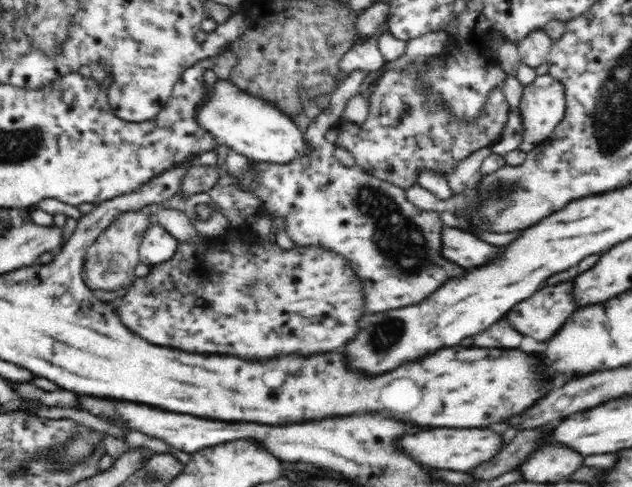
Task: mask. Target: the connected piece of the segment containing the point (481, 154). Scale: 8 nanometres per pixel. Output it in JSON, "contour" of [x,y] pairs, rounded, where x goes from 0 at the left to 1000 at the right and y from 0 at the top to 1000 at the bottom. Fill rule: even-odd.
{"contour":[[[777,300],[755,306],[745,320],[729,326],[707,357],[709,378],[717,398],[734,394],[737,386],[756,372],[763,333],[777,314]]]}

